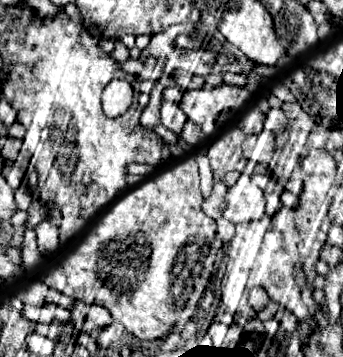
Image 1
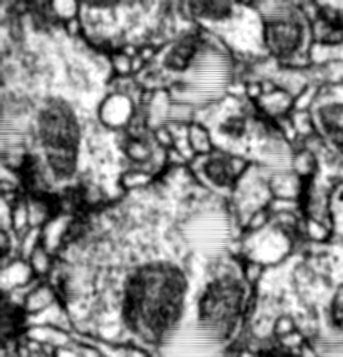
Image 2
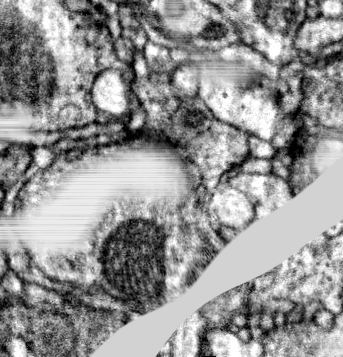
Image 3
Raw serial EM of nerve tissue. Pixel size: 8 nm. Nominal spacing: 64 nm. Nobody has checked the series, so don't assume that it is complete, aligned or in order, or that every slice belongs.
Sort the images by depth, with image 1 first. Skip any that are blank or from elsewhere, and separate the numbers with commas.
1, 2, 3

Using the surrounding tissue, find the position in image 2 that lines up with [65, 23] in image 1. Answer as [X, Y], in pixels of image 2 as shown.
[66, 39]

